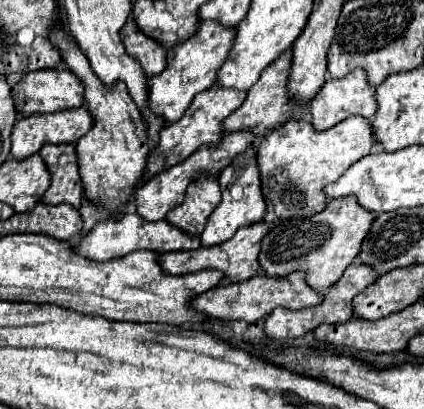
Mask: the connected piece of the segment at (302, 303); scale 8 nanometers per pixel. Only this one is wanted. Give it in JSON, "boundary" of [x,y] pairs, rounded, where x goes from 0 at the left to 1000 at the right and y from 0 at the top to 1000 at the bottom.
{"boundary":[[[689,667],[679,677],[623,677],[604,672],[575,692],[557,697],[509,697],[486,716],[472,716],[467,726],[453,731],[453,756],[481,765],[486,775],[519,780],[519,785],[580,785],[580,790],[604,790],[608,780],[627,775],[646,751],[670,751],[684,760],[703,760],[717,751],[750,746],[759,736],[759,721],[731,707],[717,687],[717,667]]]}

